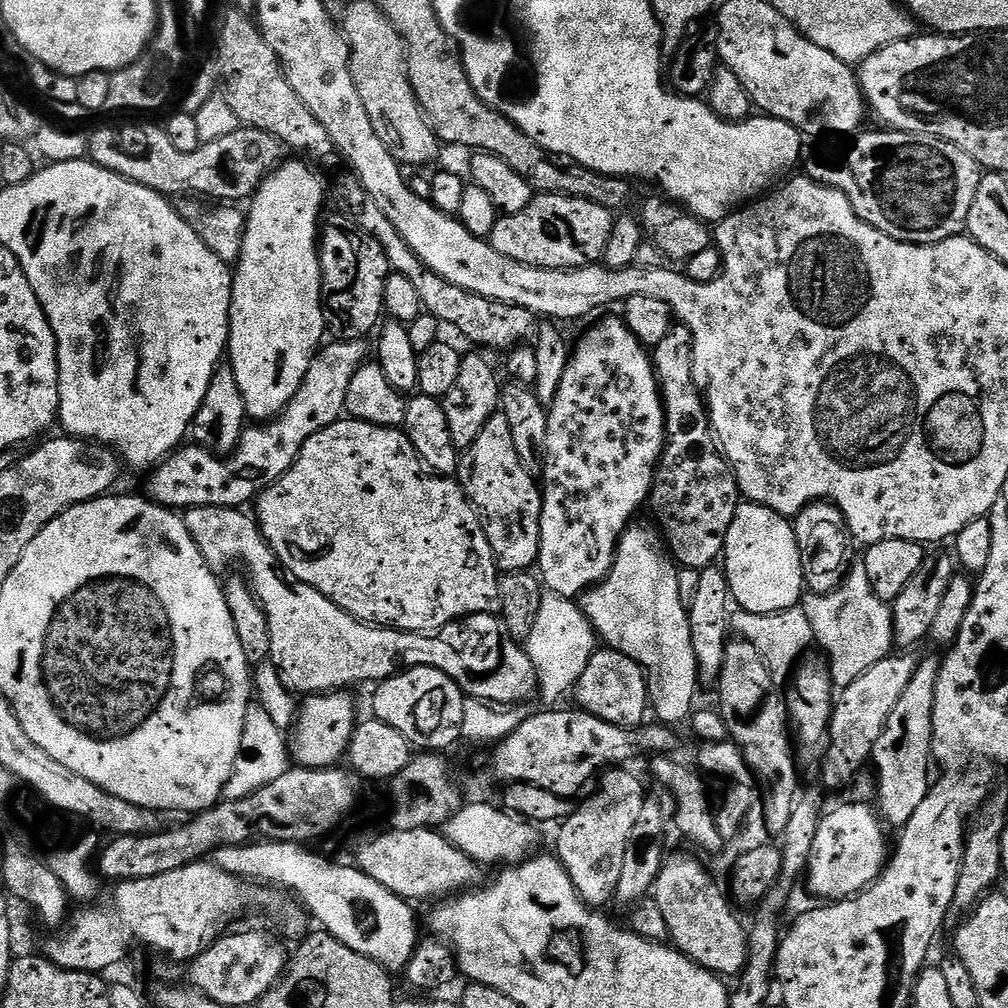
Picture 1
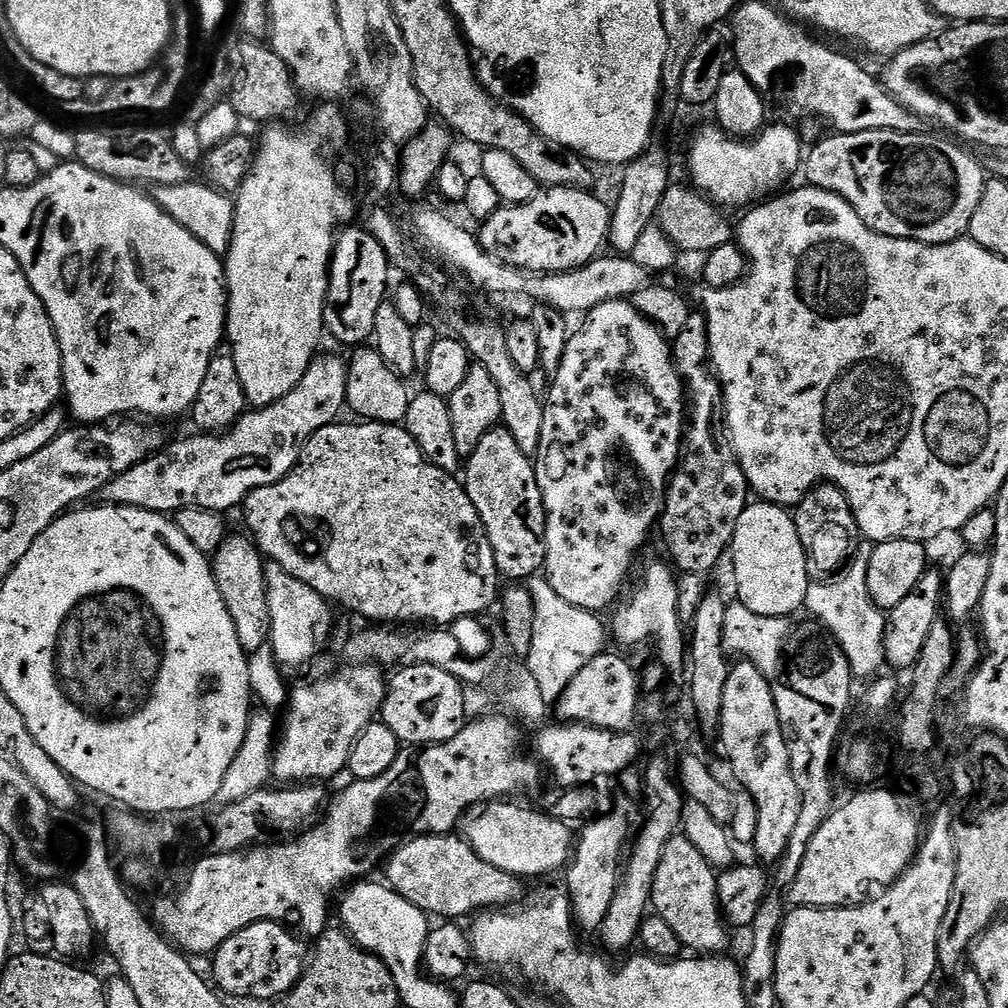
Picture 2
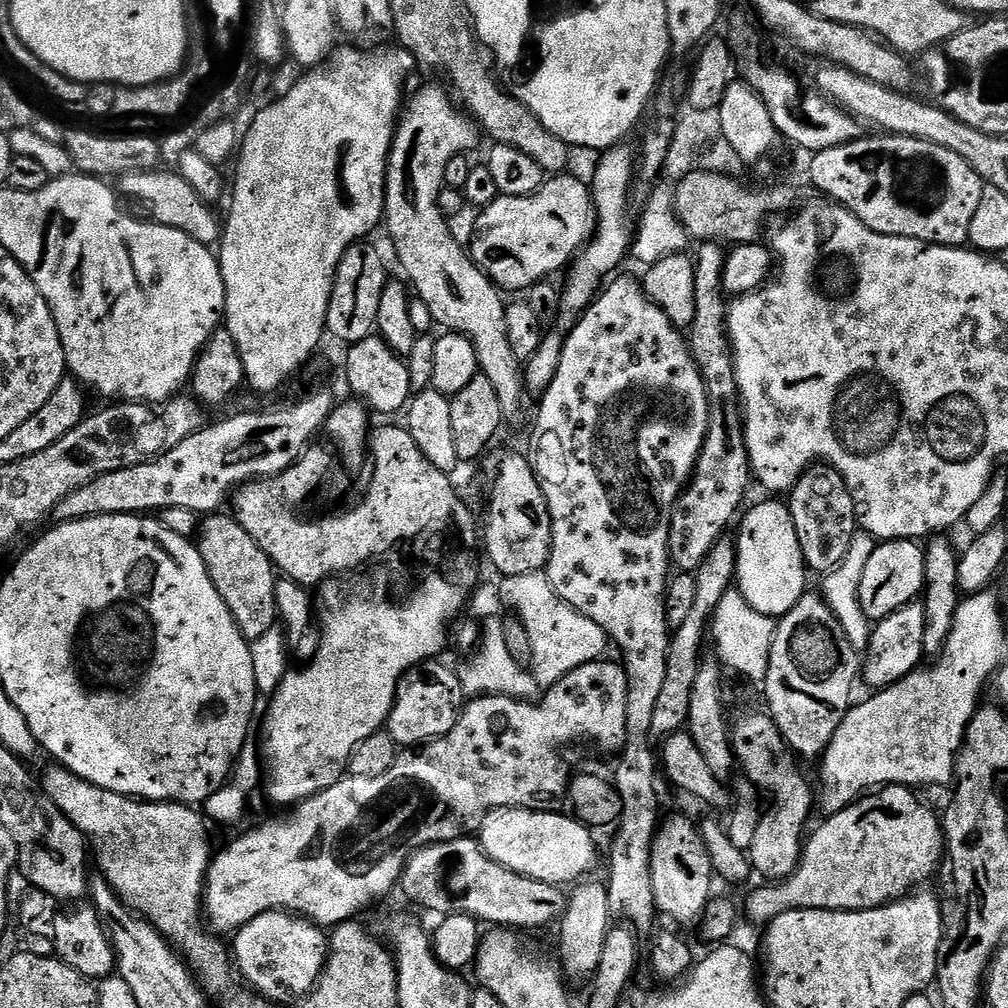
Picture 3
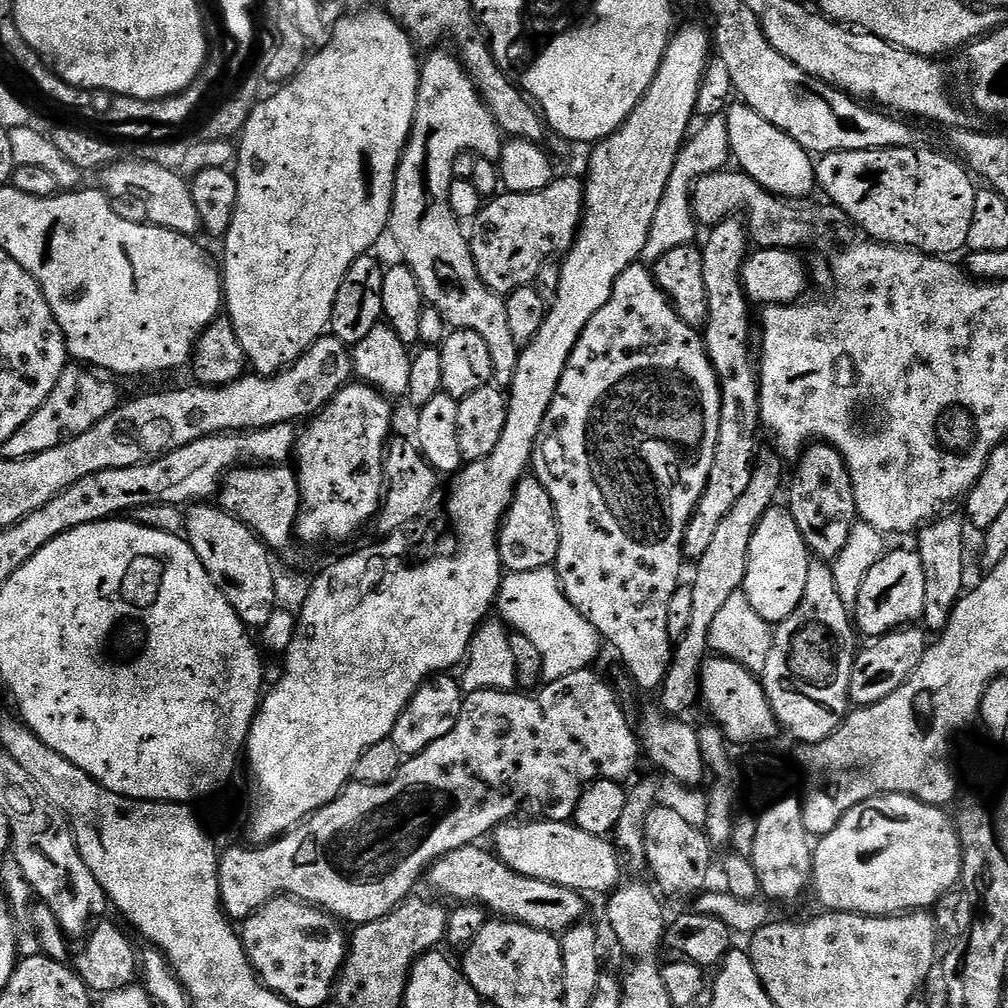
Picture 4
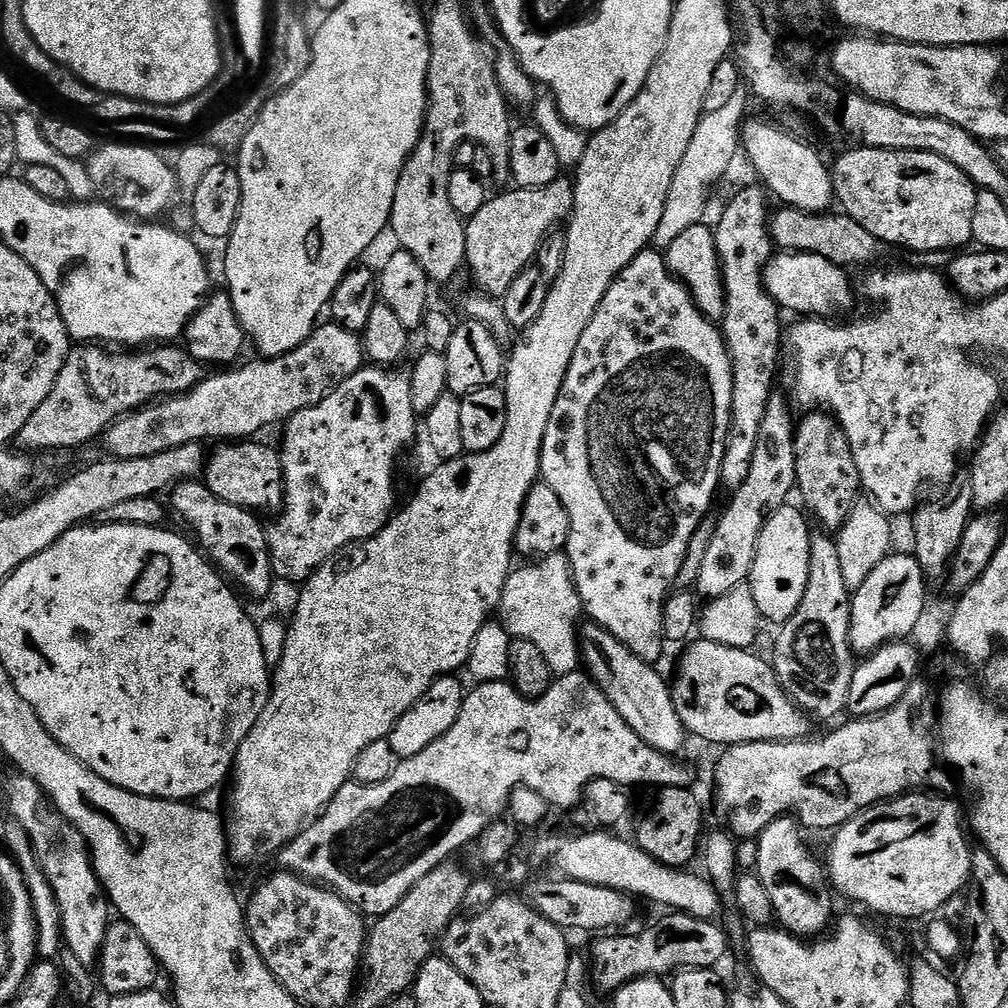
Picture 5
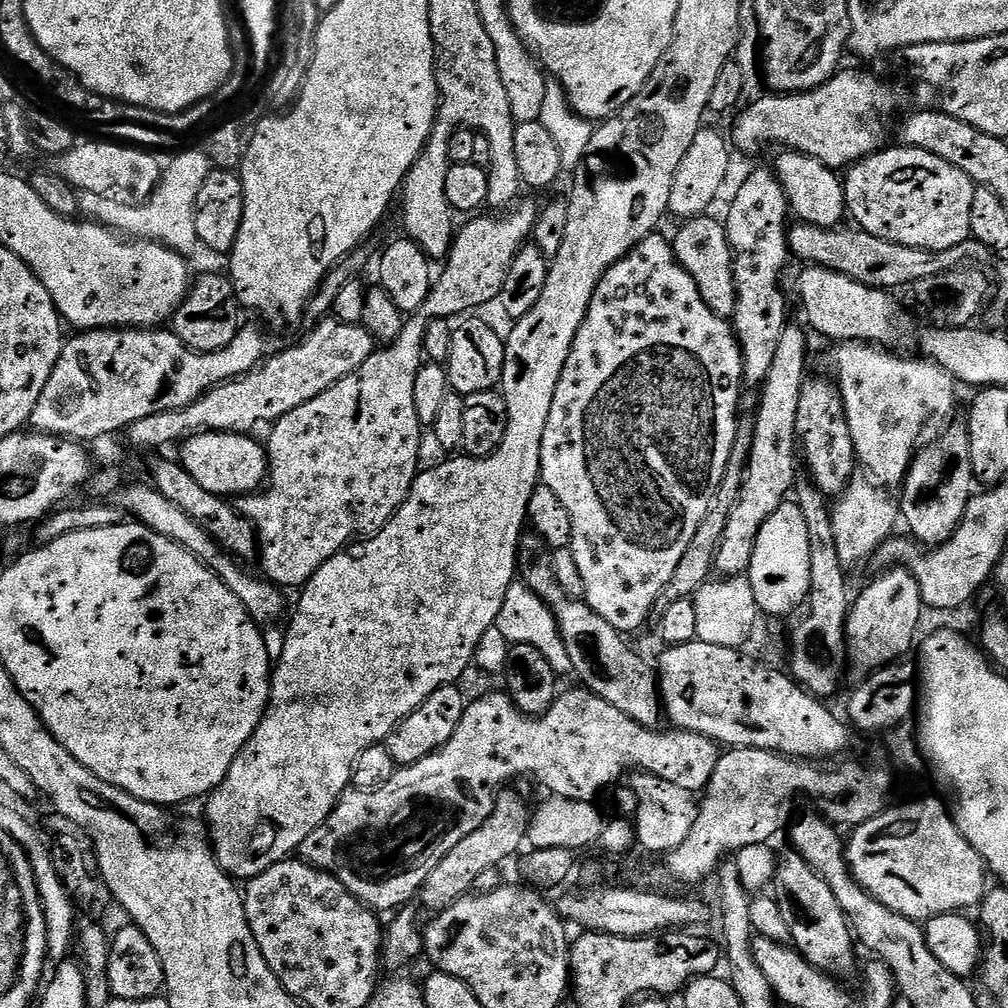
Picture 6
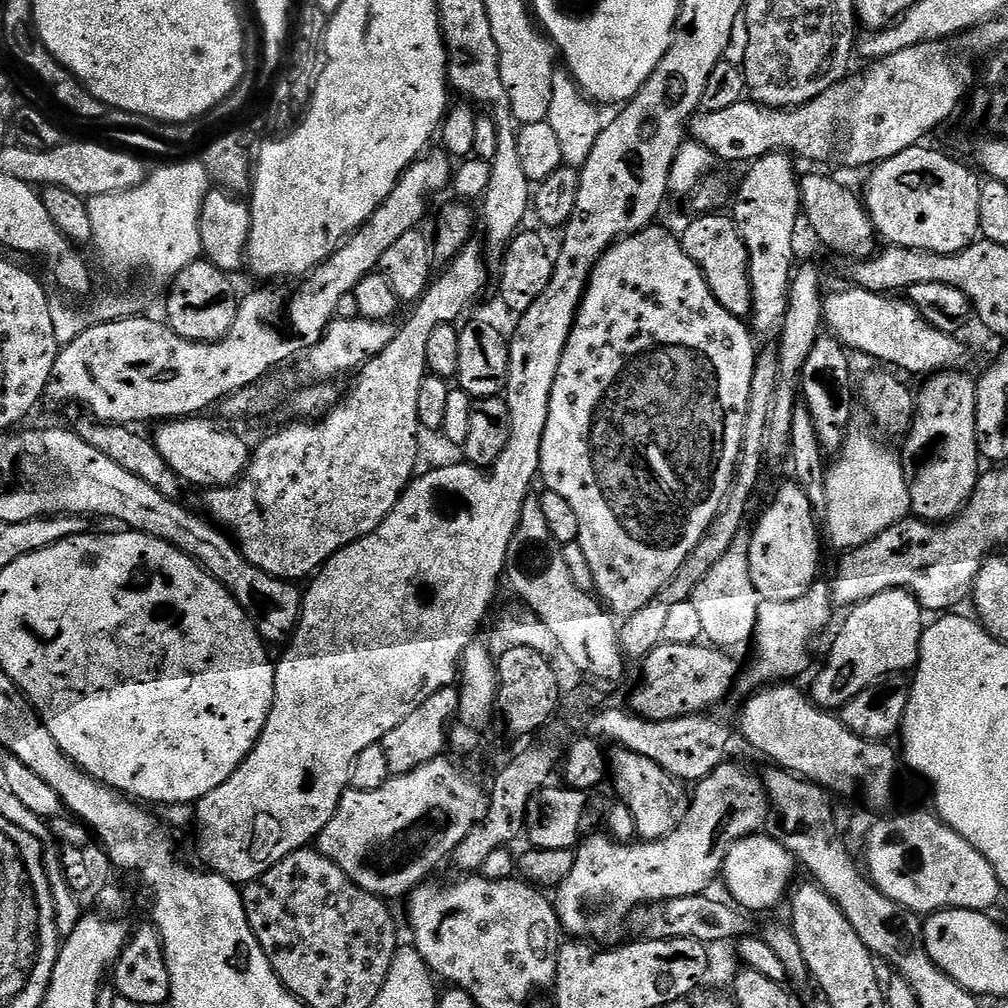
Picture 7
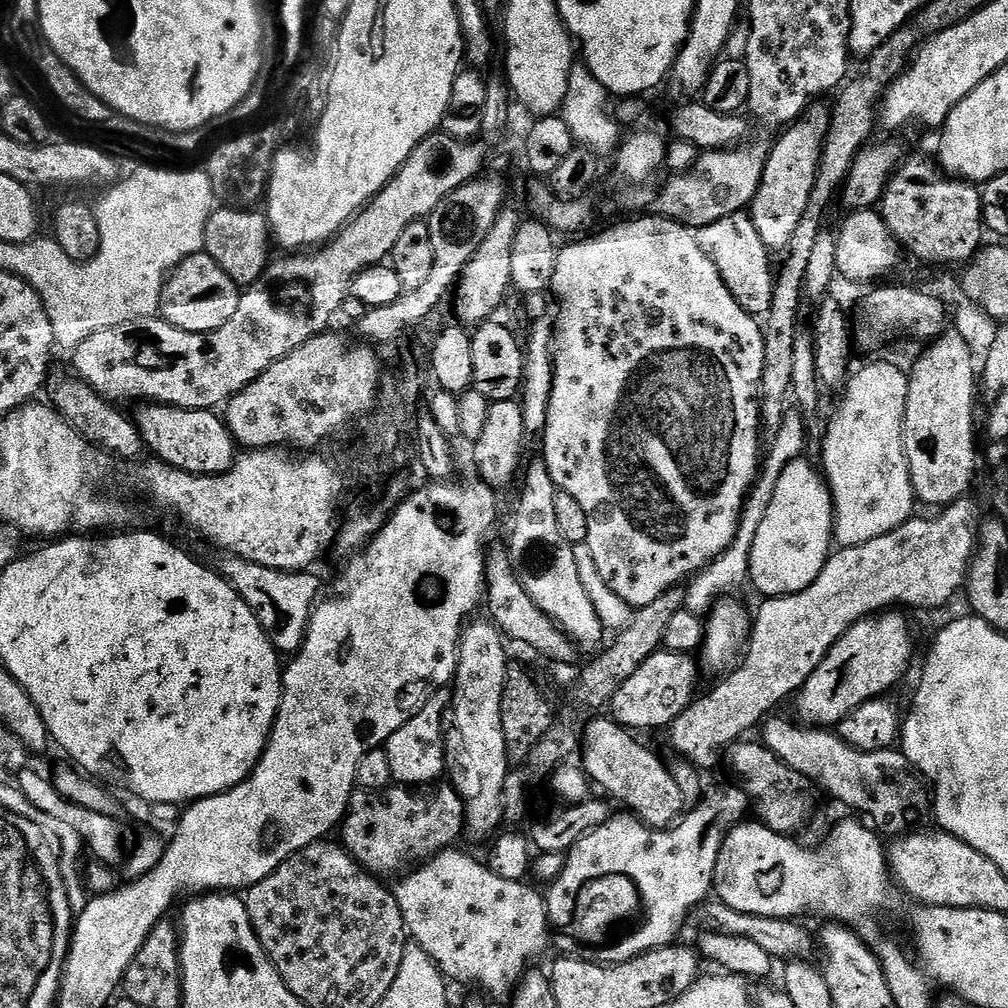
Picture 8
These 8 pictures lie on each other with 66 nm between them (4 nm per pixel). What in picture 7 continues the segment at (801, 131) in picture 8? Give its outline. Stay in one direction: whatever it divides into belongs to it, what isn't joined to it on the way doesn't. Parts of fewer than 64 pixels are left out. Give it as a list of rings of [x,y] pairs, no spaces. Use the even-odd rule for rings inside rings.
[[[783,151],[751,161],[740,190],[737,194],[735,191],[733,208],[730,208],[730,215],[739,226],[740,237],[748,251],[748,277],[752,283],[750,324],[757,337],[775,337],[783,326],[788,309],[788,286],[798,260],[794,250],[794,230],[802,220],[802,201],[800,180],[792,160],[793,157]]]

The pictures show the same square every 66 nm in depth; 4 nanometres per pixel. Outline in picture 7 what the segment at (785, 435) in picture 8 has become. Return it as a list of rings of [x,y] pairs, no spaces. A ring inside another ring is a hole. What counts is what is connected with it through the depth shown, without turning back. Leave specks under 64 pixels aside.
[[[741,530],[730,550],[726,550],[726,555],[715,564],[714,570],[698,582],[698,590],[694,590],[691,598],[694,610],[698,610],[707,643],[721,650],[733,650],[747,640],[749,643],[756,634],[756,619],[762,601],[750,578],[748,555],[751,541],[751,531]]]

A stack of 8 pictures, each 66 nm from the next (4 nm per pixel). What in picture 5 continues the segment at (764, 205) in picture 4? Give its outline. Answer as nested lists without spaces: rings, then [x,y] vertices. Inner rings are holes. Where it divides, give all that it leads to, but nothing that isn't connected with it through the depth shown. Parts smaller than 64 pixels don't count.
[[[787,206],[773,211],[770,216],[770,231],[773,245],[780,252],[805,252],[806,254],[818,254],[818,258],[826,258],[834,262],[839,268],[853,270],[852,268],[864,268],[876,266],[880,255],[886,252],[886,245],[874,234],[866,230],[866,226],[858,226],[854,218],[843,214],[825,214],[822,212],[803,212],[797,208]]]

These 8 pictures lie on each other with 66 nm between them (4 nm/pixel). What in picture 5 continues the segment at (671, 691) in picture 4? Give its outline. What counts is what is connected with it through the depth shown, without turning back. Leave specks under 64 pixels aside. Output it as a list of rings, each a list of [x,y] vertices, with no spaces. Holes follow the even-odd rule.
[[[774,394],[766,406],[766,418],[762,418],[762,426],[758,430],[758,446],[754,446],[754,458],[750,462],[750,474],[746,474],[746,482],[731,493],[732,501],[718,516],[714,526],[714,538],[710,538],[710,546],[706,550],[706,558],[694,585],[694,591],[701,601],[717,600],[722,594],[730,594],[730,590],[743,588],[749,583],[754,558],[758,554],[758,538],[762,534],[764,524],[780,508],[789,503],[788,495],[793,495],[796,486],[796,463],[794,462],[794,419],[788,409],[789,401],[783,400],[780,394]]]

